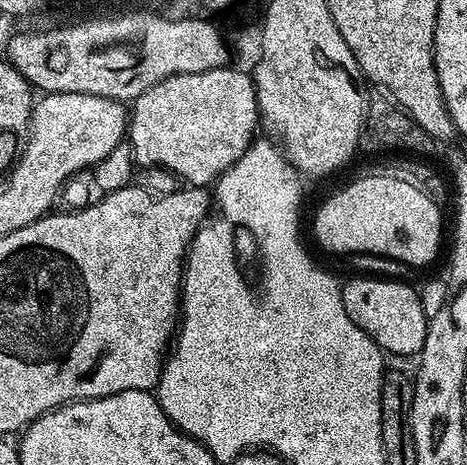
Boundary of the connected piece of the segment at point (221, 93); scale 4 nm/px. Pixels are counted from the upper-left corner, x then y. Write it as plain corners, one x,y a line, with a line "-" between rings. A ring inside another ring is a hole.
235,65
218,67
217,69
209,69
205,73
181,73
173,75
161,81
157,85
153,85
145,93
141,93
141,97
133,100
129,107
129,142
131,144
131,152
135,155
136,164
140,168
151,167
156,163
159,167
168,167
175,175
180,175
184,180
184,184
192,187
207,187
214,184
220,175
223,175
228,169
236,163
244,153
251,148
252,143
257,138
255,126
260,126
261,116
259,113
259,102
255,96
255,81
250,74
247,75
243,71
238,71

